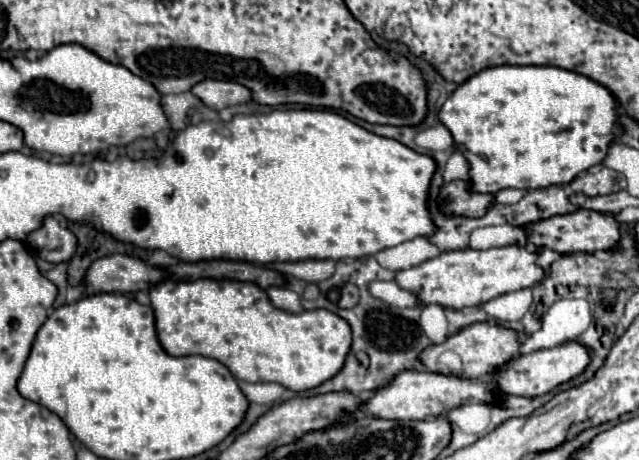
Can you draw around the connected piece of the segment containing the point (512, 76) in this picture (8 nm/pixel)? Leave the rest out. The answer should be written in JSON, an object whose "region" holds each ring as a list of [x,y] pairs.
{"region":[[[493,66],[493,68],[485,68],[477,74],[473,74],[469,80],[465,80],[463,84],[459,84],[449,98],[445,100],[445,104],[439,110],[439,122],[451,132],[453,140],[455,140],[455,150],[461,150],[461,154],[465,156],[465,160],[469,162],[469,190],[473,192],[481,192],[481,194],[495,194],[503,188],[521,188],[521,190],[535,190],[535,188],[547,188],[551,184],[569,184],[579,172],[601,164],[603,158],[607,156],[607,144],[613,140],[613,126],[617,122],[615,116],[615,108],[617,102],[611,96],[611,92],[607,88],[603,88],[601,84],[589,80],[587,76],[581,76],[577,72],[569,72],[563,68],[555,68],[555,66]]]}

